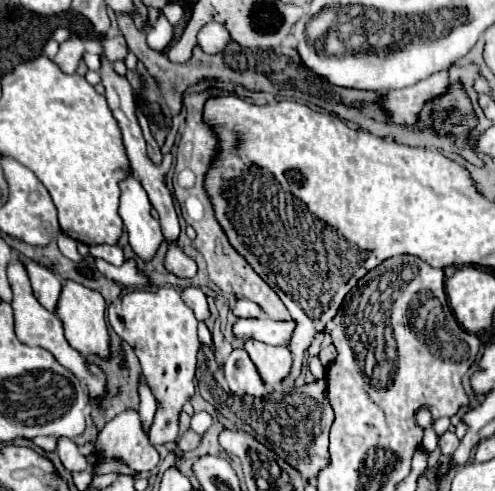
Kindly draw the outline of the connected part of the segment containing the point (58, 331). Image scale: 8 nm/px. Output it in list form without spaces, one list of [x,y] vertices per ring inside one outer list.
[[[16,260],[16,262],[10,262],[8,264],[8,282],[12,286],[12,292],[14,292],[14,300],[12,300],[12,308],[14,308],[14,320],[16,320],[16,336],[28,344],[28,346],[40,346],[48,352],[52,352],[52,356],[68,370],[72,370],[76,376],[84,378],[86,382],[86,388],[88,388],[88,394],[90,396],[102,396],[104,394],[104,374],[98,366],[94,364],[88,364],[64,338],[64,328],[62,328],[62,322],[58,320],[56,314],[44,310],[44,306],[40,306],[40,302],[36,300],[34,292],[32,292],[32,286],[30,286],[30,278],[28,278],[28,272],[26,272],[26,266],[22,260]]]

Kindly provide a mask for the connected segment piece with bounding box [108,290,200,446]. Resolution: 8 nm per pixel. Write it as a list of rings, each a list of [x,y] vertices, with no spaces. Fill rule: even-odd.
[[[134,290],[108,306],[110,326],[134,348],[146,382],[156,398],[158,408],[150,428],[154,446],[174,442],[180,434],[180,412],[194,396],[196,356],[200,350],[196,336],[198,320],[194,318],[194,312],[184,302],[176,302],[172,294],[164,294],[162,300],[164,302],[150,302],[150,290]]]

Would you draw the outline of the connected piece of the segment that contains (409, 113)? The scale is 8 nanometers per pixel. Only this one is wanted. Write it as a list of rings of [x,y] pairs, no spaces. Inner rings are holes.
[[[436,72],[430,78],[420,80],[410,88],[384,94],[382,104],[392,114],[394,122],[414,124],[418,120],[418,114],[420,114],[424,102],[444,94],[444,90],[448,88],[448,82],[450,80],[448,80],[446,72]]]

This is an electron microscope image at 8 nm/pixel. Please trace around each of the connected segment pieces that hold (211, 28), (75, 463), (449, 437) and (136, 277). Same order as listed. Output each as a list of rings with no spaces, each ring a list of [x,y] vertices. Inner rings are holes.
[[[210,22],[208,26],[204,26],[204,30],[200,30],[198,44],[204,52],[214,54],[228,44],[228,34],[224,34],[224,26],[216,26],[216,22]]]
[[[70,438],[58,440],[58,456],[60,456],[60,462],[64,464],[64,468],[70,470],[72,474],[88,470],[88,462],[84,462],[84,456],[80,454],[78,444]]]
[[[446,432],[446,434],[440,436],[440,440],[438,440],[438,446],[440,446],[440,450],[442,450],[442,454],[444,454],[446,458],[450,458],[450,456],[454,454],[454,450],[458,448],[458,444],[460,444],[460,440],[456,438],[454,432]]]
[[[96,260],[96,266],[108,280],[116,280],[124,286],[140,286],[140,284],[148,282],[144,276],[140,276],[140,272],[132,260],[126,260],[122,266],[112,266],[104,260]]]

